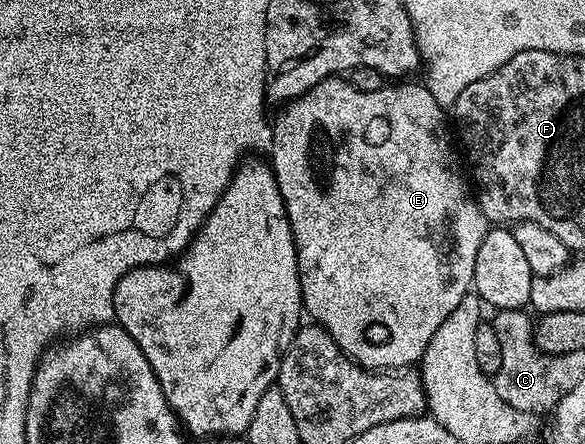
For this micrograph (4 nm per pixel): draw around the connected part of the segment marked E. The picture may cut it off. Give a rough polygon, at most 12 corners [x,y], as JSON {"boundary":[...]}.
{"boundary":[[435,91],[271,125],[305,313],[419,365],[489,230]]}

